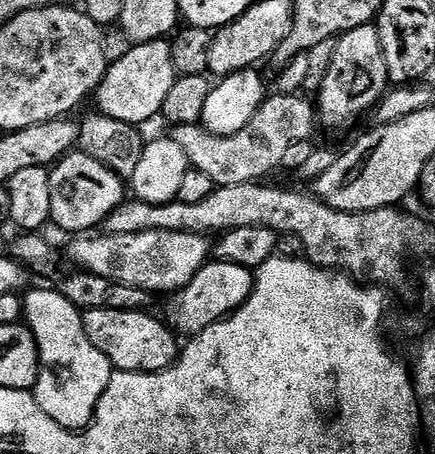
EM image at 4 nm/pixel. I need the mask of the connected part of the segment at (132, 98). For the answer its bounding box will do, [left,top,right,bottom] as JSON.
[95,41,178,127]

